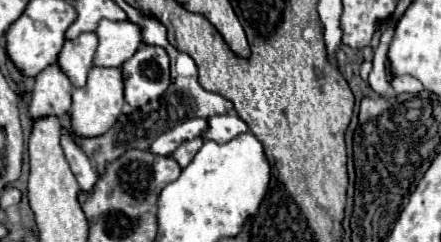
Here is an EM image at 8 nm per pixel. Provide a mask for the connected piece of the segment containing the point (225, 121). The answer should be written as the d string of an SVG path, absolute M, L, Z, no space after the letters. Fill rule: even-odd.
M235 113L213 115L211 119L207 119L207 129L201 133L201 137L209 139L209 141L215 141L215 143L227 143L235 135L245 133L245 131L247 131L245 121L241 121Z

